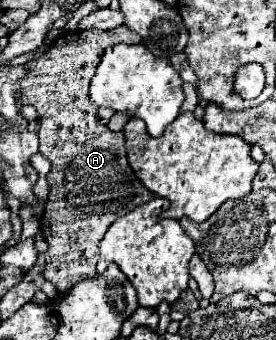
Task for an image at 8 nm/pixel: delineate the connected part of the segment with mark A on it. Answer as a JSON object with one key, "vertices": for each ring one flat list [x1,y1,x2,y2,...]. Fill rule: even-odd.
{"vertices":[[123,25,109,31,99,31,99,29,63,31,49,45,49,51,31,63,21,83,21,91,23,91,21,103,33,105,37,109,37,121,41,125,39,153,51,161,51,171,47,175,49,197,47,197,45,213,41,217,41,233,43,233,43,239,49,243,47,267,43,275,59,289,59,293,67,293,77,281,93,279,97,275,95,265,99,259,99,241,105,237,109,225,119,217,123,217,127,211,133,211,135,207,153,199,153,193,147,187,143,187,143,183,135,177,133,169,127,163,123,133,109,131,97,119,97,107,89,99,89,81,95,75,95,69,105,49,121,43,137,45,141,43,141,39,135,31]]}

